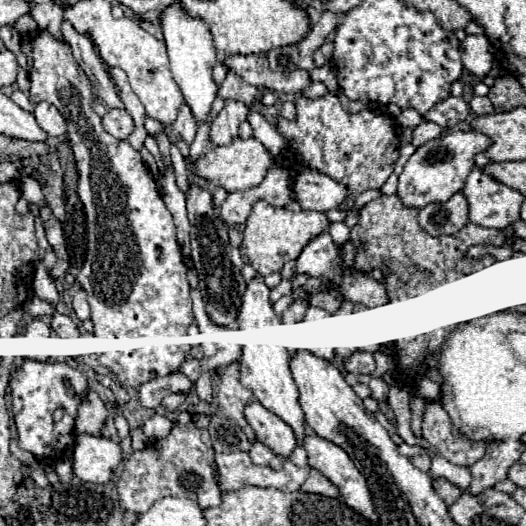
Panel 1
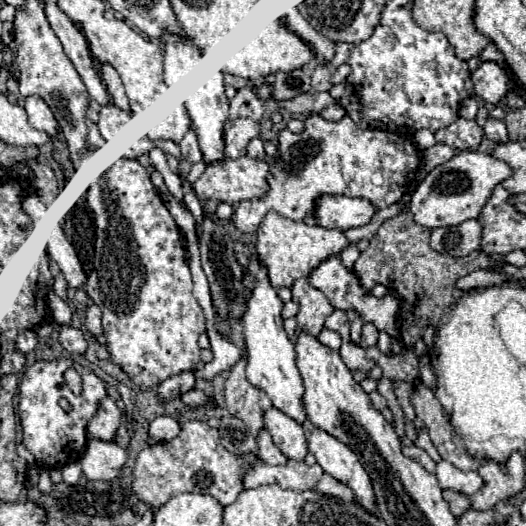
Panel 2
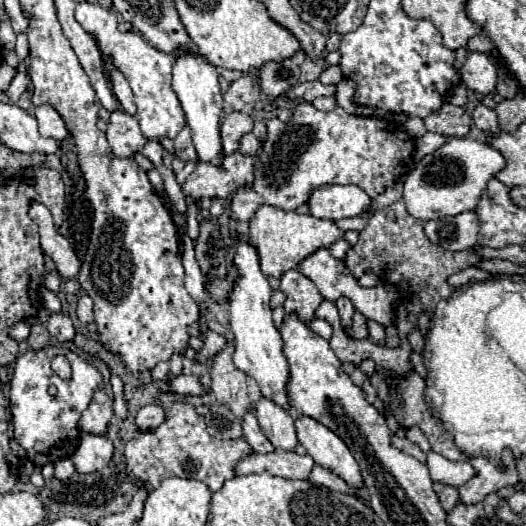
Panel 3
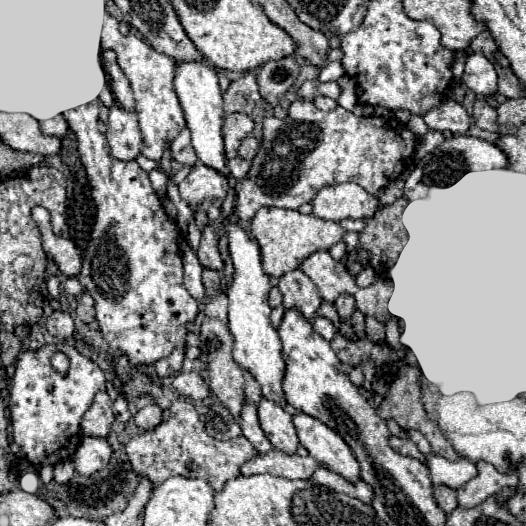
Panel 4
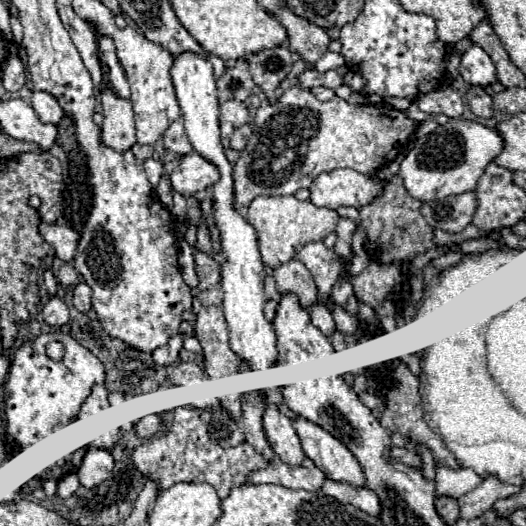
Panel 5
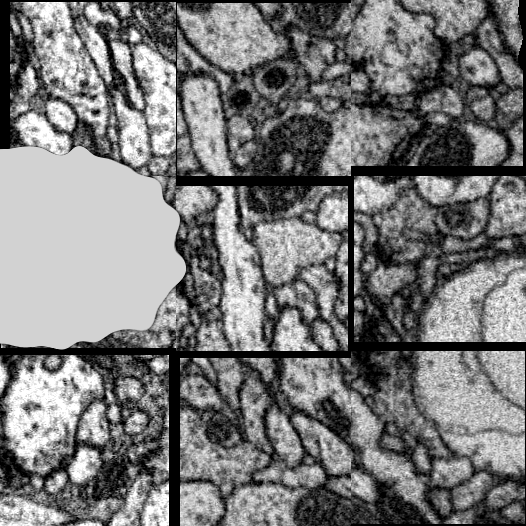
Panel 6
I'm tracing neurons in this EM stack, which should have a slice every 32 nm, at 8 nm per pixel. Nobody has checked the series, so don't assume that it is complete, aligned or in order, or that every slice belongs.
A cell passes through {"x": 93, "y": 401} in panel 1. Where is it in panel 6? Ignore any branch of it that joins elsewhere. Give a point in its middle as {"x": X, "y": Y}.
{"x": 93, "y": 428}

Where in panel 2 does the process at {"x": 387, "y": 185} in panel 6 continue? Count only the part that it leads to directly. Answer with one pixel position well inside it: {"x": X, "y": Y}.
{"x": 344, "y": 212}

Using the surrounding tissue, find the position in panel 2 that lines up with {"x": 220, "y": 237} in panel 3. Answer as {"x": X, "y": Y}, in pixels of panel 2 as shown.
{"x": 227, "y": 244}

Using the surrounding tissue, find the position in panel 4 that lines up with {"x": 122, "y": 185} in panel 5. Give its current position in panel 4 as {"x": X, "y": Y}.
{"x": 128, "y": 198}

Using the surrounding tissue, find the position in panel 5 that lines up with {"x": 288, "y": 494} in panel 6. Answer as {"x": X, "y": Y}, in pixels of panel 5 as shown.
{"x": 288, "y": 497}

